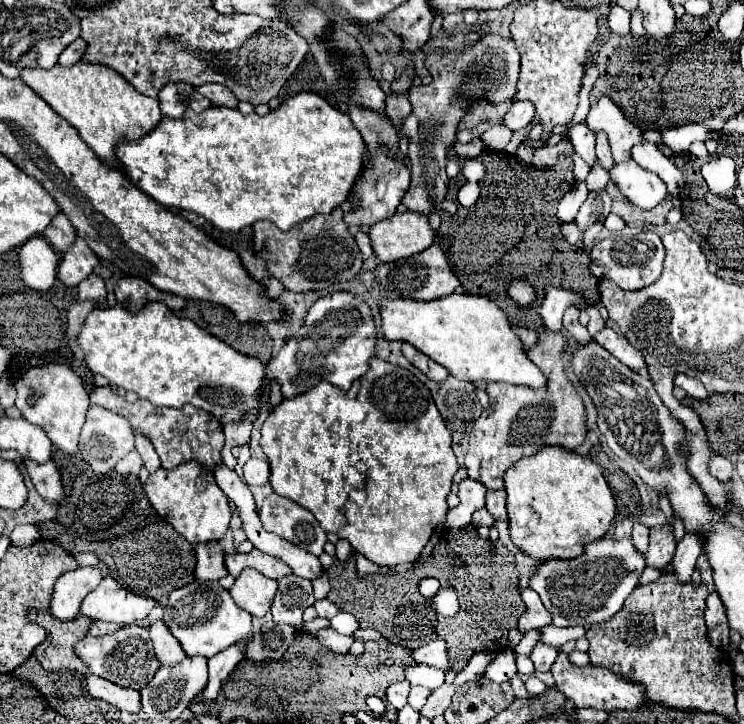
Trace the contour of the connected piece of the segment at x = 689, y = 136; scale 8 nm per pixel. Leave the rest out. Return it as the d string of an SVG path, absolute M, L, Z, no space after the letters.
M698 124L678 126L678 128L664 128L660 132L660 144L667 146L673 153L688 152L690 142L694 140L708 140L710 132Z

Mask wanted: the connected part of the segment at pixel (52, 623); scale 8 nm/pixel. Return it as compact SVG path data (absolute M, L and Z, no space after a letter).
M30 610L30 618L36 624L44 626L48 632L48 638L34 650L34 656L46 670L60 670L60 664L84 664L74 654L74 644L88 634L88 628L92 624L88 616L80 614L70 622L60 622L50 612Z

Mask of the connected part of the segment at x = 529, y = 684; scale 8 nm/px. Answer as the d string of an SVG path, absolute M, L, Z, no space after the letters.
M530 676L530 678L526 680L526 690L530 692L530 696L540 696L540 694L544 694L546 684L544 684L542 680L538 680L536 676Z

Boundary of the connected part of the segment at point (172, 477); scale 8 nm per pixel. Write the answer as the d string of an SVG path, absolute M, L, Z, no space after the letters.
M182 462L172 470L156 470L148 476L144 490L154 510L170 522L188 542L210 542L220 540L230 524L230 506L226 494L216 486L214 476L198 462Z

